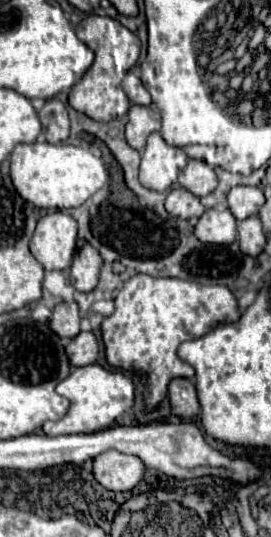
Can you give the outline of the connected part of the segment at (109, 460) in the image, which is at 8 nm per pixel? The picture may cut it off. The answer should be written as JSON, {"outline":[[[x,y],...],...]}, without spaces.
{"outline":[[[106,451],[94,459],[94,477],[110,491],[134,489],[142,481],[144,471],[146,467],[136,455]]]}

